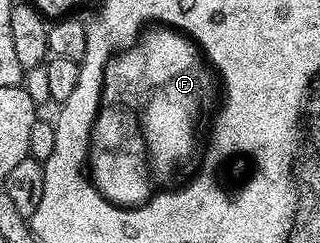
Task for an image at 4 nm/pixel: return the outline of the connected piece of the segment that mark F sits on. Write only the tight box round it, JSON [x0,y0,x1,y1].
[88,25,214,208]

